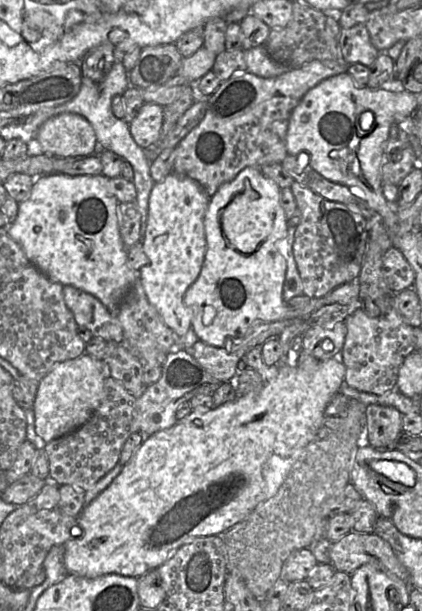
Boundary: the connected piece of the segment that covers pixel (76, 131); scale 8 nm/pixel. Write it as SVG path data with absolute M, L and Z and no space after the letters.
M63 113L46 120L38 129L35 147L29 147L29 154L47 154L59 158L81 158L96 154L98 142L90 123L82 116Z

